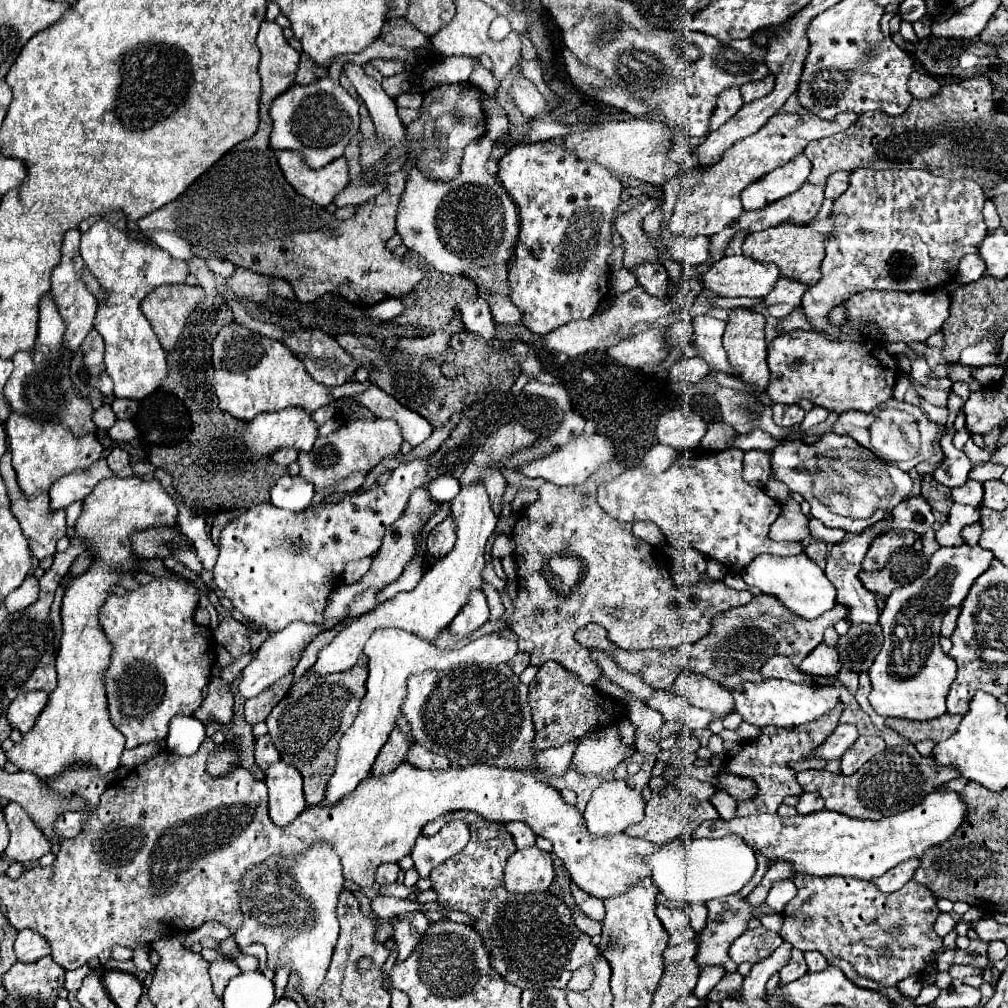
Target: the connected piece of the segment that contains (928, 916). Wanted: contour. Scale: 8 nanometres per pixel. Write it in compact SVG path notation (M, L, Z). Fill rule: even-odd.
M797 873L793 881L797 885L797 897L791 899L783 909L785 923L779 935L801 951L819 951L827 959L845 959L855 967L857 973L883 985L897 985L911 973L923 973L931 951L943 945L943 939L933 931L933 923L939 915L935 897L931 897L931 893L927 893L927 889L915 881L909 881L907 889L899 889L895 893L883 893L871 881L845 877L807 877L805 873ZM881 949L887 949L887 955L883 955Z

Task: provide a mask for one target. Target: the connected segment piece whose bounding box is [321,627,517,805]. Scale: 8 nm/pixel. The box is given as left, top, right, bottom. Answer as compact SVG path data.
M377 629L369 641L365 643L363 653L369 657L369 679L367 679L367 695L361 701L359 715L355 723L343 733L337 749L337 765L335 773L329 779L325 799L321 805L337 805L345 795L353 793L355 787L371 773L375 757L379 749L389 739L389 733L395 727L395 719L401 711L401 703L405 699L405 681L411 673L421 673L429 667L457 667L459 663L475 663L475 665L491 665L491 663L507 663L517 653L517 641L503 639L497 635L485 635L481 639L471 641L465 647L457 647L451 651L439 649L437 645L423 641L403 629Z

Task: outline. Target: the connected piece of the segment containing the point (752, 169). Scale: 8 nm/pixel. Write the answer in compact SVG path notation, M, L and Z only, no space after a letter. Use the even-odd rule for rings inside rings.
M841 113L831 121L819 119L815 115L773 115L755 135L735 141L719 159L719 163L709 165L707 169L693 169L685 171L681 175L681 195L675 205L675 211L667 223L667 229L673 235L685 235L685 237L697 237L697 235L715 235L735 223L739 215L743 213L741 207L741 191L767 175L773 169L783 167L789 163L795 155L803 153L805 147L823 137L831 137L835 133L841 133L849 129L857 121L855 113Z

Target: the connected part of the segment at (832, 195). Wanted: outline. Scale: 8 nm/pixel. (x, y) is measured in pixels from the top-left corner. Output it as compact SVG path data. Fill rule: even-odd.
M837 171L827 179L825 185L825 197L827 199L837 199L845 189L849 187L849 173L847 171Z

